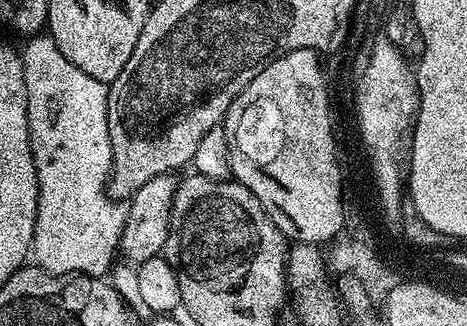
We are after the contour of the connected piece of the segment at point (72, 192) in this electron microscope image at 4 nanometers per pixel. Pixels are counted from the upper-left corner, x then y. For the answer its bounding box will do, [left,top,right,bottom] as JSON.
[21,34,127,278]

